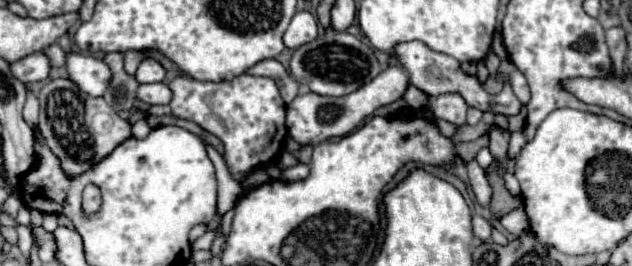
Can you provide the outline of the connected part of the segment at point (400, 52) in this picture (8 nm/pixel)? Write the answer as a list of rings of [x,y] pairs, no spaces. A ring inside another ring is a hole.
[[[405,42],[405,44],[399,44],[395,48],[395,60],[409,72],[409,80],[411,84],[415,84],[419,90],[423,90],[425,94],[429,96],[437,96],[437,94],[447,94],[447,92],[459,92],[465,102],[481,112],[493,112],[493,114],[505,114],[505,116],[511,116],[511,114],[519,114],[523,104],[517,100],[517,96],[513,94],[510,84],[503,86],[503,92],[501,94],[489,94],[483,90],[483,86],[479,84],[479,80],[475,76],[467,76],[459,62],[449,56],[449,54],[441,54],[441,52],[433,52],[429,50],[423,42]],[[519,102],[519,106],[517,106]]]

